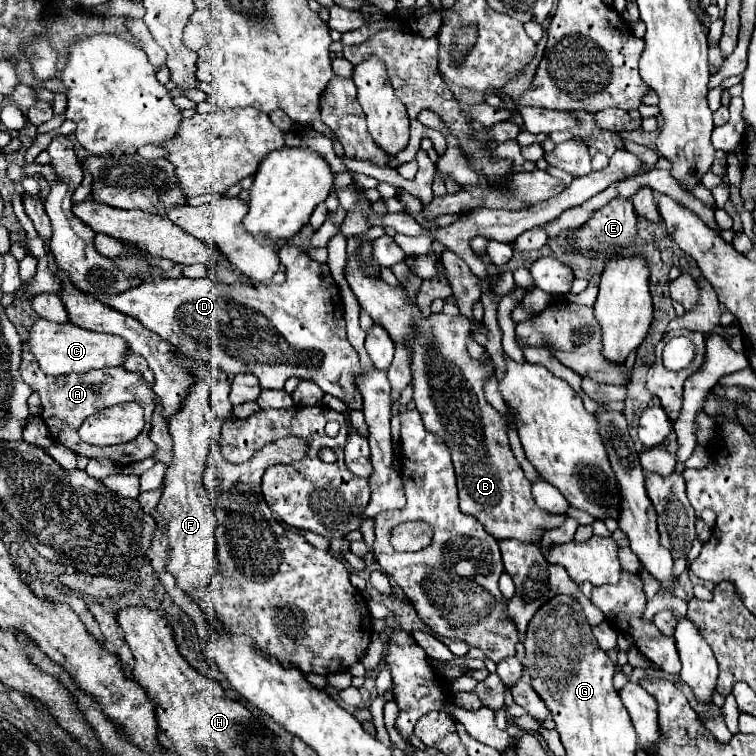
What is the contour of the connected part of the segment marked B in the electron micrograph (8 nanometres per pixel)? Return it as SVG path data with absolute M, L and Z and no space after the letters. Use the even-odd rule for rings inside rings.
M348 256L344 274L362 310L374 324L382 326L390 338L410 352L410 372L416 410L428 432L444 440L456 468L460 510L482 522L496 540L514 538L526 544L540 542L546 530L558 528L564 516L550 514L534 502L530 482L524 476L508 442L504 416L484 398L484 384L494 374L494 366L474 360L466 350L470 320L462 314L424 316L416 302L410 302L402 286L390 286L380 278L370 278L362 270L362 256Z

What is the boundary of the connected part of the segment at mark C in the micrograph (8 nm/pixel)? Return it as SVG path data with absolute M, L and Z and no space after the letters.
M38 320L32 324L28 332L28 350L38 360L40 368L48 376L62 376L62 374L82 374L96 368L106 366L120 366L124 360L124 352L128 350L126 342L120 336L112 334L98 334L86 328L78 328L76 324L54 324L48 320Z

